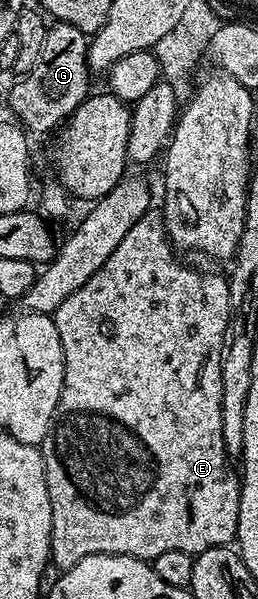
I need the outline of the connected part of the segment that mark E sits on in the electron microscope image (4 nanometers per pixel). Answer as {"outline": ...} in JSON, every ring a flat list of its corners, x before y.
{"outline":[[151,209,147,213,143,213,143,217,139,217,139,221,135,221,135,225,131,225,127,237,123,237,123,241,119,241,119,249,115,249,115,253,111,253,111,257,107,257,107,261,103,261,103,269,99,269,99,273,95,273,95,277,91,277,91,281,87,281,87,285,83,285,83,289,75,289,75,293,71,293,71,297,67,297,67,301,63,301,63,305,59,305,59,309,52,314,55,329,59,329,59,341,63,345,65,376,63,377,61,396,57,402,57,412,53,414,53,426,50,427,49,435,44,443,40,444,40,448,47,473,47,493,51,497,49,557,52,566,57,566,58,572,70,571,75,565,79,565,79,561,83,561,83,557,91,557,92,555,129,555,133,559,152,561,155,557,159,557,159,553,168,553,170,549,179,549,183,553,196,557,212,547,224,547,232,544,237,538,241,481,238,472,234,468,233,471,229,468,231,456,225,452,223,443,223,381,221,380,221,350,225,344,225,330,229,328,229,280,224,274,216,275,213,271,196,271,195,268,180,263,176,254,178,255,178,252,169,242,169,234,165,231,164,214,160,210]]}

